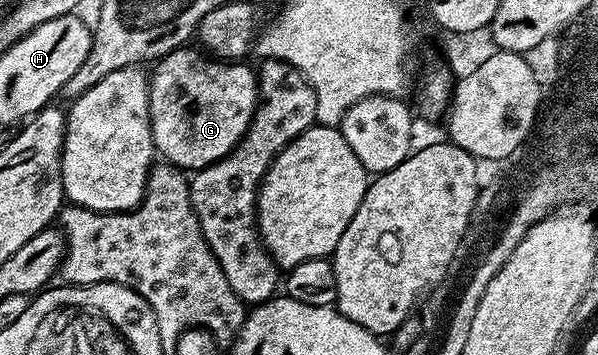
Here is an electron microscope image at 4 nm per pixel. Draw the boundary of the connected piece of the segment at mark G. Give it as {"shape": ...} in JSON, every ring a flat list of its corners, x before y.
{"shape":[[183,45,169,51,153,64,154,72,151,70,148,75,150,128,155,152,165,162,173,163,190,173,225,157,242,139,242,134,248,129,254,110,258,107,258,77,245,67,245,62,219,61,207,57,201,50,193,51,192,48,193,46]]}

